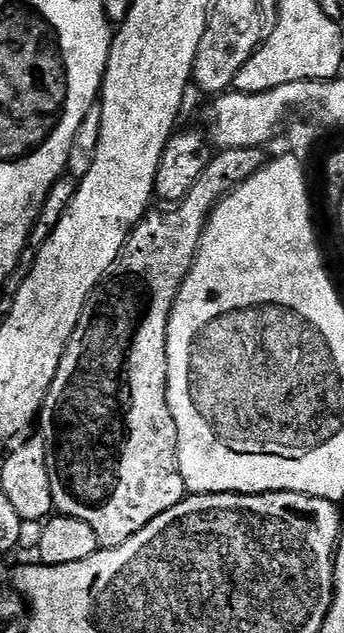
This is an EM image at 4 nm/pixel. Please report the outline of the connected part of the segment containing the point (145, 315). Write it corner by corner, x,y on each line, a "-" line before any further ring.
226,148
217,151
213,155
212,161
209,162
208,168
202,170
202,174
194,182
190,194
186,194
186,198
182,198
179,204
164,210
168,212
149,211
128,236
128,241
124,243
124,248
120,252
120,259
116,261
111,272
88,295
88,301
82,310
82,318
78,318
78,326
62,354
58,374
54,374
54,382
46,394
38,417
38,432
44,437
44,445
46,446
46,466
50,474
52,506
61,516
82,518
82,522
87,522
94,530
94,534
98,534
101,548
122,546
122,542
134,538
134,534
138,534
138,530
142,530
142,526
154,522
154,518
158,518
158,514
166,514
166,510
178,506
186,499
184,479
180,473
180,463
176,453
178,450
178,426
174,426
174,414
170,410
170,402
168,401
168,323
170,322
170,314
176,304
176,295
179,294
184,279
187,278
188,272
196,260
196,252
200,248
200,239
205,226
208,224
209,216
229,192
234,191
239,184
246,182
258,169
264,167
266,163
264,154
259,148

